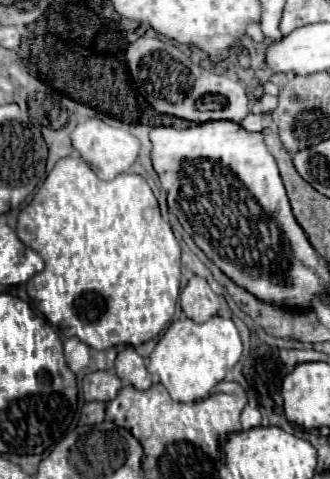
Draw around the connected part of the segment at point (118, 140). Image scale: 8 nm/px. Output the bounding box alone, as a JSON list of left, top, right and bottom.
[71,118,141,180]

